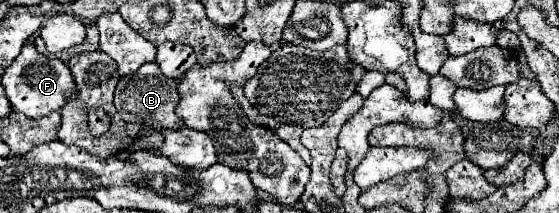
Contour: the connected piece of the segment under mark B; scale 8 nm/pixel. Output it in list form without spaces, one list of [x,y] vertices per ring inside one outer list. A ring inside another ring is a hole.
[[[156,63],[142,65],[136,73],[122,77],[116,85],[114,107],[118,109],[118,113],[122,115],[124,121],[156,125],[156,127],[164,127],[164,129],[180,129],[180,127],[184,127],[184,123],[176,115],[176,105],[178,105],[176,81],[170,77],[164,77]]]

